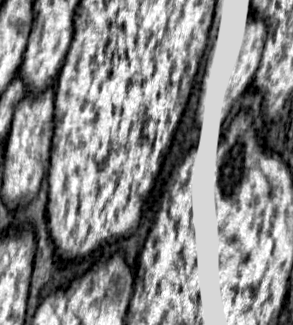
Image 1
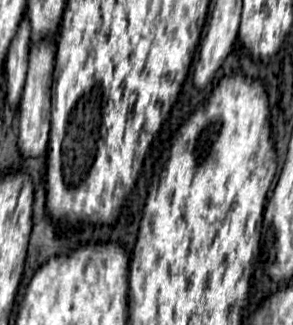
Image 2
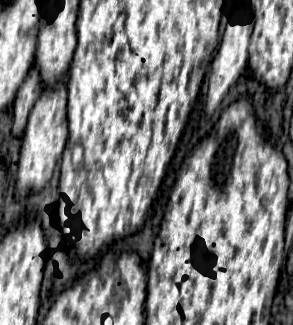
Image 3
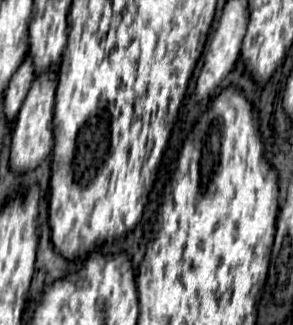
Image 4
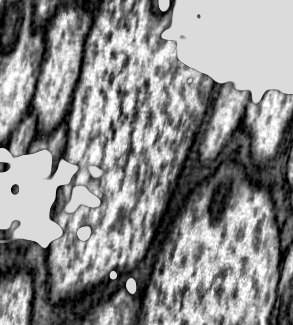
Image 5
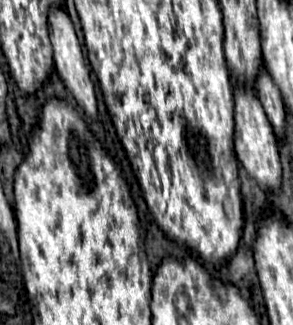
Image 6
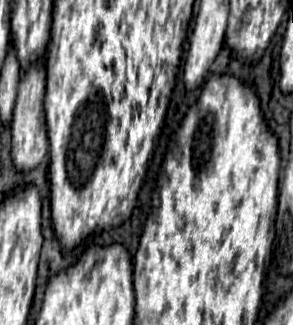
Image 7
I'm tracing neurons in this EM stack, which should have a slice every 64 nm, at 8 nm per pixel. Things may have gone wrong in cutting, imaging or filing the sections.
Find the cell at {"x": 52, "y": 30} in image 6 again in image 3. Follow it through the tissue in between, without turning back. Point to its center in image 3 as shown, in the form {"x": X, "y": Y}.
{"x": 231, "y": 63}

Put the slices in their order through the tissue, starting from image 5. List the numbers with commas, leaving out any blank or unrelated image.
5, 1, 3, 6, 4, 7, 2

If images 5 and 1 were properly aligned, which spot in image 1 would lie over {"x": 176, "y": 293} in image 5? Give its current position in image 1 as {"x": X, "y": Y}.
{"x": 173, "y": 265}

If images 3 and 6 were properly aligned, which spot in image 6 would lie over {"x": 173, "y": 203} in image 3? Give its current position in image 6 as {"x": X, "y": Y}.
{"x": 127, "y": 213}

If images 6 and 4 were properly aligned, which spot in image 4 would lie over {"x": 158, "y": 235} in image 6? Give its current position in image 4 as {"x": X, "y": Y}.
{"x": 135, "y": 240}

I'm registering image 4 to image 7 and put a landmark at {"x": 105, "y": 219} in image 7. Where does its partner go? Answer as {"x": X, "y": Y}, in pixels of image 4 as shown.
{"x": 105, "y": 224}

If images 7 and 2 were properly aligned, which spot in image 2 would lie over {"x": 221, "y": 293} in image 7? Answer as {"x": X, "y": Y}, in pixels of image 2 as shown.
{"x": 213, "y": 304}

